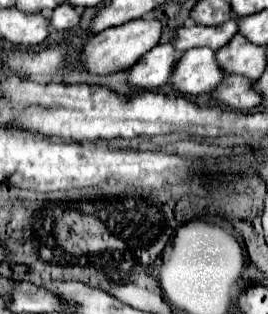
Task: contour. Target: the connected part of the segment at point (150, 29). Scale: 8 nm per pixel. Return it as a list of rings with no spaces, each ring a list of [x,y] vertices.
[[[147,17],[147,19],[133,19],[125,25],[119,27],[109,27],[105,31],[101,31],[99,35],[93,35],[83,49],[83,67],[89,73],[95,75],[107,75],[107,73],[115,73],[121,69],[129,69],[133,67],[141,55],[145,55],[147,51],[151,51],[155,45],[159,45],[163,33],[163,25],[159,19],[155,17]]]

